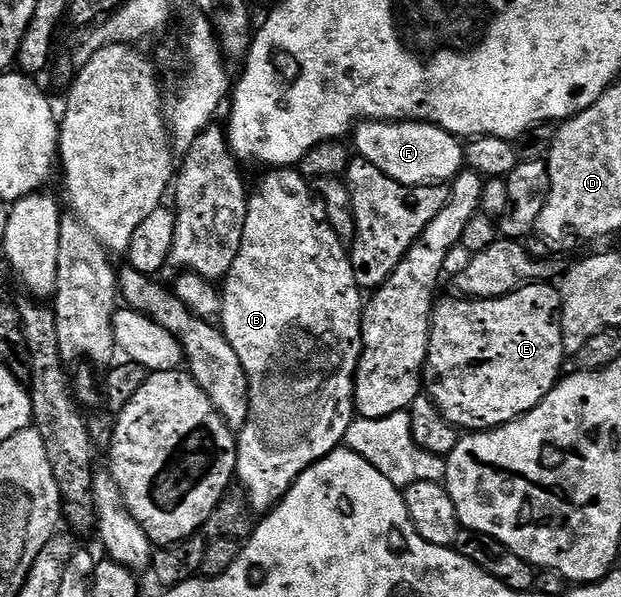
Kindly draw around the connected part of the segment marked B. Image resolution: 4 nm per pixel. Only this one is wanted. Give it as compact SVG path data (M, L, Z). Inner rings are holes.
M273 169L261 179L261 184L257 187L257 192L254 190L249 197L249 212L247 213L247 221L243 225L243 241L239 245L239 257L235 257L235 265L231 265L229 274L225 276L223 280L223 294L222 299L222 311L219 316L219 327L225 334L225 339L228 341L235 353L239 355L239 360L242 362L243 369L246 370L246 375L249 378L249 419L243 424L237 435L237 474L236 478L241 479L241 483L245 486L245 491L249 494L247 503L254 512L261 511L260 513L268 512L270 509L277 506L281 502L281 498L289 492L293 487L293 482L296 481L299 476L311 465L315 465L321 459L325 459L332 451L338 450L345 442L345 434L347 429L353 423L355 418L355 404L353 402L353 394L355 393L355 385L353 380L357 377L357 366L359 365L359 357L361 356L361 316L363 314L363 291L362 288L357 286L355 281L355 273L353 272L353 266L349 260L350 252L347 250L346 244L342 243L341 239L331 229L329 224L329 218L325 212L325 206L321 204L320 199L317 198L314 188L311 183L308 183L303 176L300 175L300 170L297 169Z

